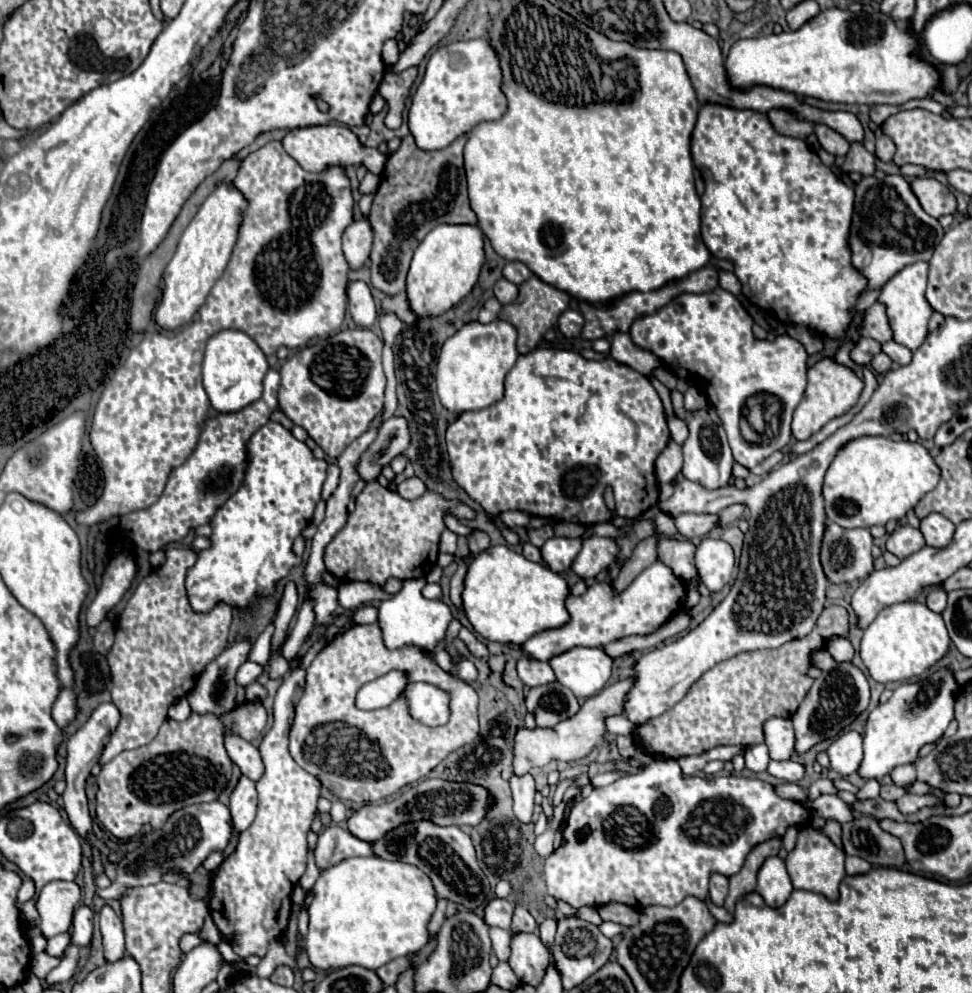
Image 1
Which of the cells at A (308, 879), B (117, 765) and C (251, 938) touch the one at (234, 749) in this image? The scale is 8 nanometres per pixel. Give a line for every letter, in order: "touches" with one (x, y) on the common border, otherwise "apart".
A: apart
B: touches (225, 746)
C: touches (262, 764)

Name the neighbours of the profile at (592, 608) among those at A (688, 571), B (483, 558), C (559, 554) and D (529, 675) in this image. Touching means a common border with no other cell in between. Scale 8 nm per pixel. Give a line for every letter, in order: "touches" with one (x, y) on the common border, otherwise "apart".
A: touches (672, 569)
B: touches (552, 627)
C: apart
D: touches (533, 656)

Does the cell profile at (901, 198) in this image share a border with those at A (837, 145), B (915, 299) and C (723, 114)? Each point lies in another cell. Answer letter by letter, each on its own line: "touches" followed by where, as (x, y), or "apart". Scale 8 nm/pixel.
A: apart
B: touches (901, 269)
C: touches (849, 248)

